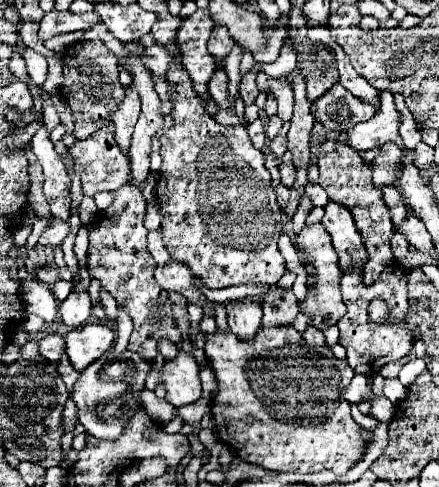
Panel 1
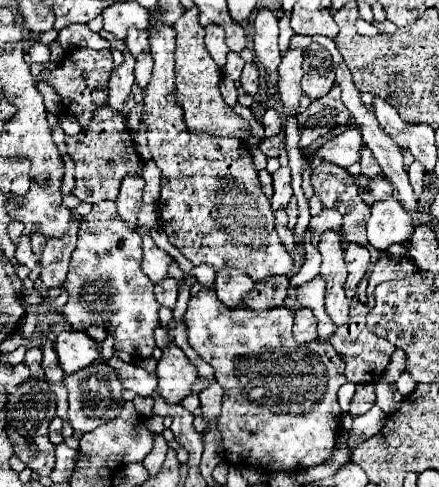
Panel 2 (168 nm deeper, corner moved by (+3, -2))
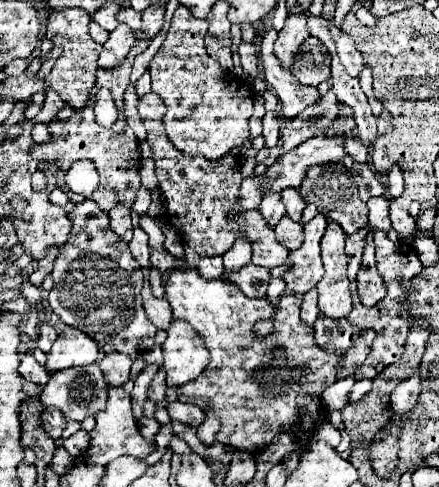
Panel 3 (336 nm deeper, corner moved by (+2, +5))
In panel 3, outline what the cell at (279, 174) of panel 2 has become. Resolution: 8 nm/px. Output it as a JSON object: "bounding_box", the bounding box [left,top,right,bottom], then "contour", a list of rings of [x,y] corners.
{"bounding_box":[260,190,286,226],"contour":[[[270,190],[270,192],[264,196],[262,204],[260,204],[260,212],[262,212],[262,216],[264,216],[264,220],[266,220],[268,224],[276,226],[278,220],[282,218],[282,214],[286,214],[286,210],[284,210],[284,202],[282,202],[280,194]]]}

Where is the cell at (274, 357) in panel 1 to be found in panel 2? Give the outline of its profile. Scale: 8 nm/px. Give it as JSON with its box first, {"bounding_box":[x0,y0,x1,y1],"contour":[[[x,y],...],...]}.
{"bounding_box":[183,287,347,471],"contour":[[[201,287],[189,301],[183,315],[187,341],[193,351],[215,369],[215,379],[223,387],[223,411],[217,425],[223,437],[223,455],[229,465],[265,471],[299,471],[331,457],[341,421],[337,389],[347,381],[343,373],[345,361],[329,341],[315,339],[313,343],[297,343],[291,333],[293,319],[295,309],[289,307],[273,307],[267,311],[253,311],[247,305],[237,309],[225,307],[215,291],[207,287]]]}

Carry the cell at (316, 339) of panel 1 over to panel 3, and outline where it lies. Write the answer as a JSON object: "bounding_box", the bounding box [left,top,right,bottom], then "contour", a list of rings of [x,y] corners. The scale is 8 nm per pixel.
{"bounding_box":[300,290,320,326],"contour":[[[310,290],[304,294],[302,298],[302,308],[300,308],[300,320],[308,326],[312,326],[320,316],[320,310],[318,310],[318,292],[316,290]]]}

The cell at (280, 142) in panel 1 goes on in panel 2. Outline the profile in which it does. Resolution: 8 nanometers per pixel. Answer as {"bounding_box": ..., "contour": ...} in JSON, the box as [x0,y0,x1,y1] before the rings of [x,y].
{"bounding_box":[259,133,285,157],"contour":[[[281,133],[281,135],[273,135],[271,139],[263,139],[263,141],[259,143],[259,149],[261,149],[267,157],[277,157],[277,155],[279,155],[279,145],[281,145],[283,139],[285,139],[283,133]]]}

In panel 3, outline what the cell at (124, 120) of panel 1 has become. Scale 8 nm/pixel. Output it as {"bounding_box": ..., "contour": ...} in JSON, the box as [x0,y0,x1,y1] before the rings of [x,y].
{"bounding_box":[98,24,136,70],"contour":[[[118,24],[118,28],[114,32],[110,32],[110,38],[106,40],[104,50],[98,58],[100,68],[114,70],[114,68],[122,66],[124,60],[126,60],[126,54],[130,52],[130,48],[134,44],[136,44],[134,32],[126,24]]]}

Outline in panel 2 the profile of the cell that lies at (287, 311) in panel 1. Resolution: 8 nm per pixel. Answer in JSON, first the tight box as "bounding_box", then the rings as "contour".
{"bounding_box":[245,277,289,311],"contour":[[[275,277],[265,283],[255,283],[253,291],[245,297],[249,299],[247,303],[255,307],[257,311],[265,311],[269,307],[279,307],[285,303],[289,289],[289,279],[287,277]]]}

